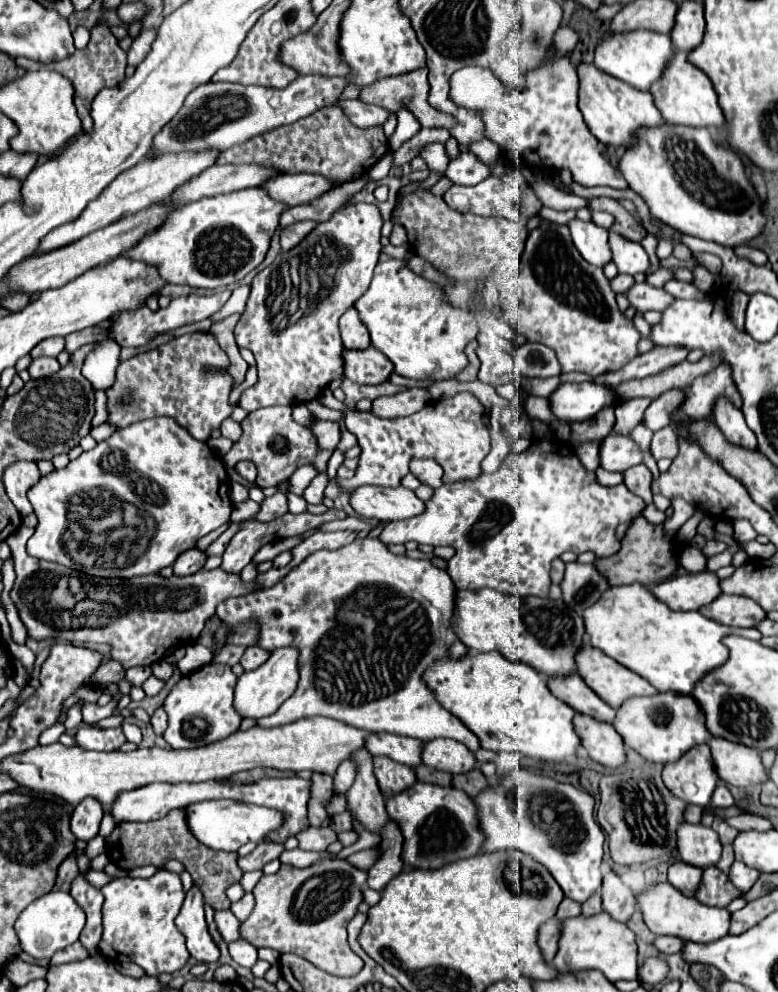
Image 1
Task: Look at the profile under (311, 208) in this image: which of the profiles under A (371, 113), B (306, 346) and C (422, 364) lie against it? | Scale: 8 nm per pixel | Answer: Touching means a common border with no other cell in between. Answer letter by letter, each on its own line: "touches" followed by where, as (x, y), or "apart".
A: apart
B: touches (329, 216)
C: apart

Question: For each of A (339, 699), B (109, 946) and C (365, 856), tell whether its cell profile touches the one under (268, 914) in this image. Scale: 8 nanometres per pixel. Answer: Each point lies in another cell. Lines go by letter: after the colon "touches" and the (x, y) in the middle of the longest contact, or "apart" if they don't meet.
A: apart
B: apart
C: touches (356, 866)

